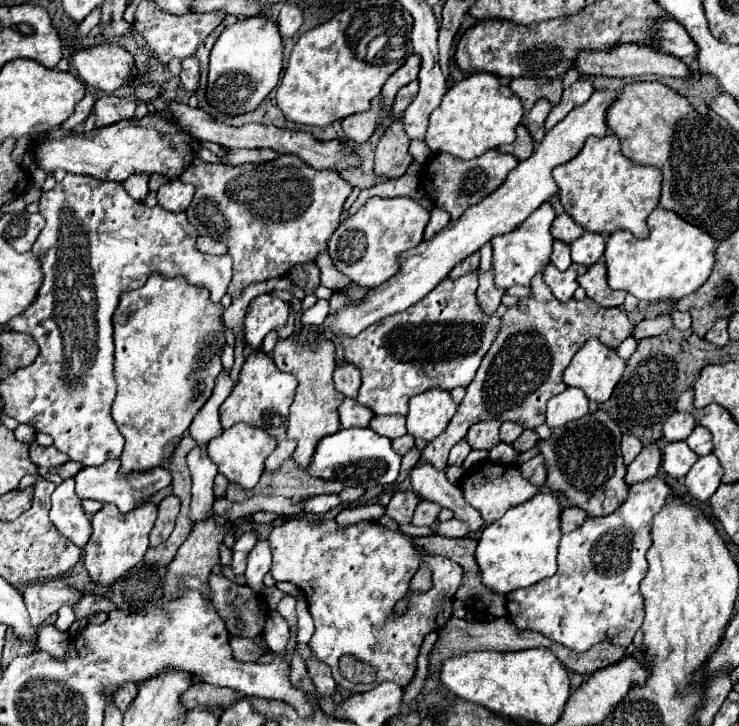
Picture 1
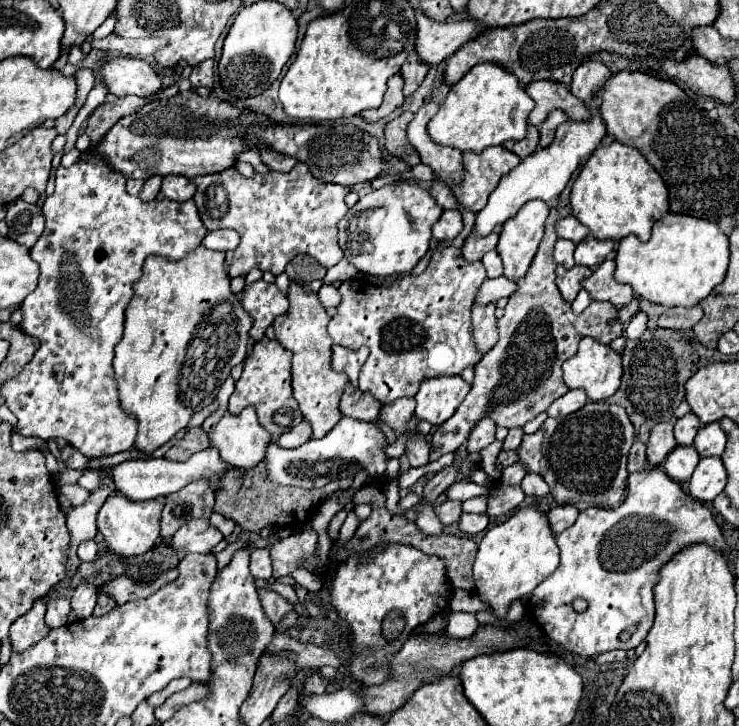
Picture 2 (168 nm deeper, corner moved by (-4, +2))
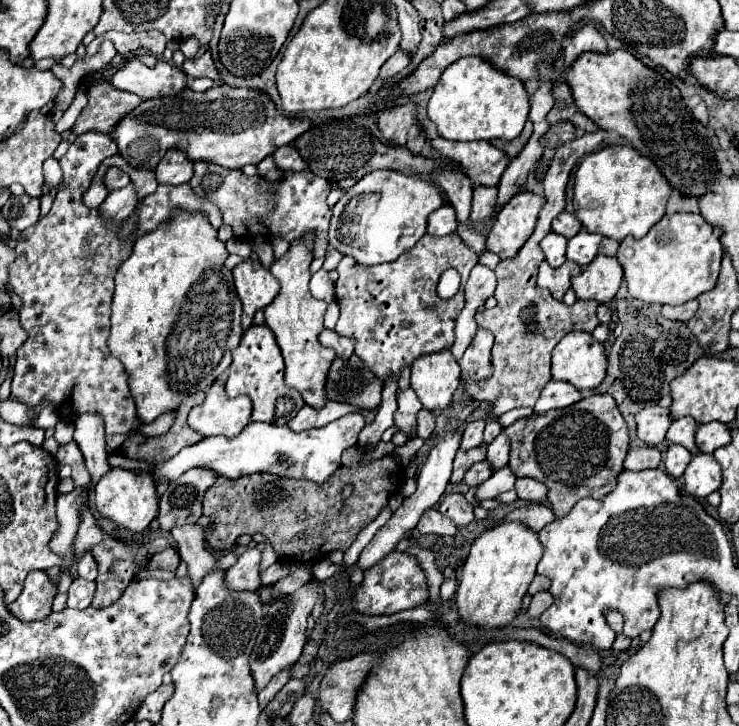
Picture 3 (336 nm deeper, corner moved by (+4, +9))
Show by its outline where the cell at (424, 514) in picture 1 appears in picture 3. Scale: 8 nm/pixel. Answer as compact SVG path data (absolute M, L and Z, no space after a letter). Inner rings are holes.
M450 493L450 495L446 495L440 501L438 511L442 515L448 515L448 519L452 519L454 523L458 523L458 527L468 525L474 519L474 515L472 515L474 505L462 493Z

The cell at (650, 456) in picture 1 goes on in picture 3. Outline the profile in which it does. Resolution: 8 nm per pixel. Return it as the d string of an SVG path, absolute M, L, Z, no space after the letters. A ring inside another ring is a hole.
M646 407L636 415L636 425L638 425L638 437L650 445L656 447L658 443L664 441L664 435L672 423L670 411L664 407Z

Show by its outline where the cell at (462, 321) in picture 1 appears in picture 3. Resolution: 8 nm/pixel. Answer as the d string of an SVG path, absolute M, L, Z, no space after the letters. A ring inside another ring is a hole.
M428 233L392 263L364 267L354 263L352 257L344 257L336 267L340 275L336 281L340 319L334 331L356 339L356 355L376 379L382 383L386 383L388 377L398 379L400 371L412 367L420 355L452 347L456 317L464 309L464 285L476 263L478 255L458 235L434 237ZM450 267L460 273L462 285L452 299L440 299L436 293L438 279ZM404 323L408 323L408 327L404 327Z

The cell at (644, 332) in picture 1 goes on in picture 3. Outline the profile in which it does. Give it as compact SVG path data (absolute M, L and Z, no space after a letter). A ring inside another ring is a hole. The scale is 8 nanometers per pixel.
M688 301L684 305L678 305L678 307L672 307L672 305L662 305L662 315L666 319L676 319L676 321L688 321L698 309L698 301Z

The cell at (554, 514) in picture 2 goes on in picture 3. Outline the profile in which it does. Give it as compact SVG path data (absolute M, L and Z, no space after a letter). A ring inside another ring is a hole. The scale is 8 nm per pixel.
M528 503L524 507L514 509L504 517L504 521L522 521L524 525L532 527L532 531L540 531L548 523L556 519L554 511L546 503Z

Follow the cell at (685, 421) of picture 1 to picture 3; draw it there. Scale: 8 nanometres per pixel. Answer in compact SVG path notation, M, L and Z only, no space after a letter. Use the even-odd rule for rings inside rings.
M692 417L672 419L672 425L670 425L668 433L666 433L666 441L668 443L680 443L688 451L698 453L696 443L694 443L694 433L696 433L696 421Z

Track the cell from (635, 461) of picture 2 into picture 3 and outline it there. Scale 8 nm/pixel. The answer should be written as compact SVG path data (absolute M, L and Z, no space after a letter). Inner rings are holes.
M630 447L624 469L640 471L640 469L656 469L662 461L662 455L656 447Z

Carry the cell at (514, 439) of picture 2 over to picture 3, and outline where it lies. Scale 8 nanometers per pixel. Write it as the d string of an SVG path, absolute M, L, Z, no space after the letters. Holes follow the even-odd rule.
M504 431L488 445L488 461L492 463L494 469L500 469L508 463L508 453L510 453L510 443Z

